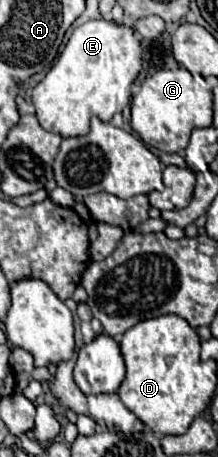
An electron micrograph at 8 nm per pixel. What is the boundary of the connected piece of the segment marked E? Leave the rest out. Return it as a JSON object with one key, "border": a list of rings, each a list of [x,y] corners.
{"border":[[[104,18],[78,26],[58,62],[34,88],[32,102],[44,130],[60,136],[82,136],[90,130],[90,116],[108,122],[130,104],[130,86],[142,70],[142,44],[132,26]]]}

